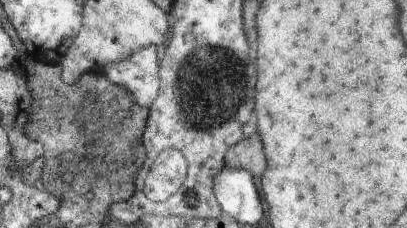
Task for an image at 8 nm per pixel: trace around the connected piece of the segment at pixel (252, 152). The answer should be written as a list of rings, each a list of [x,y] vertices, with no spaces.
[[[257,133],[233,145],[228,151],[226,160],[229,167],[245,169],[253,177],[262,177],[267,169],[263,147],[261,147],[261,137]]]

